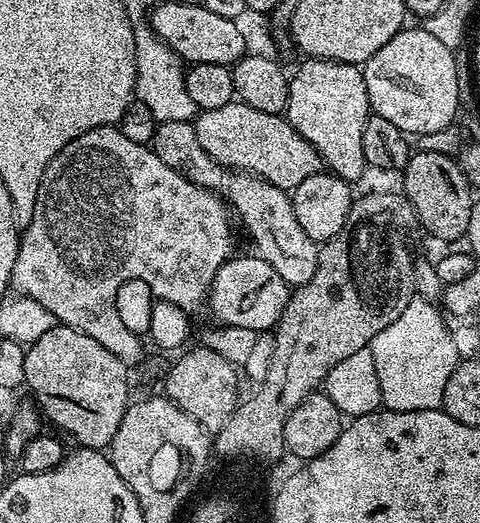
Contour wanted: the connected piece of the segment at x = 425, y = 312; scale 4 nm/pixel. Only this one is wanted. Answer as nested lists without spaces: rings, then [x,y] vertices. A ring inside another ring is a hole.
[[[415,296],[399,318],[373,339],[369,350],[377,372],[381,405],[391,412],[411,412],[441,407],[450,374],[459,364],[460,354],[433,301]]]

